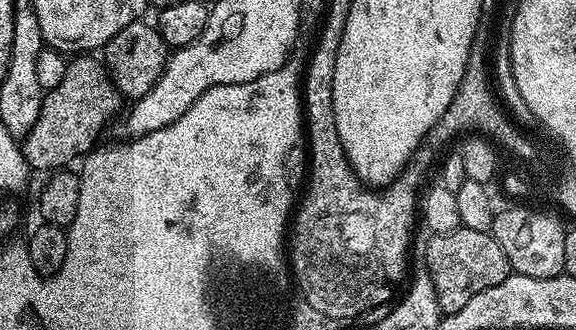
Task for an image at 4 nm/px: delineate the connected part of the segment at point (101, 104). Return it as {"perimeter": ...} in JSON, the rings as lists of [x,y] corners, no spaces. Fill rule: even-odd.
{"perimeter":[[[78,54],[75,60],[71,59],[64,70],[64,78],[60,86],[49,89],[42,97],[40,106],[40,118],[36,118],[36,126],[28,130],[28,134],[21,141],[20,147],[27,165],[34,168],[50,168],[46,170],[58,170],[69,160],[85,157],[95,147],[98,135],[106,128],[106,123],[118,112],[118,107],[124,103],[124,97],[118,91],[118,87],[110,81],[110,75],[106,72],[105,63],[101,59],[93,60],[93,55]]]}

